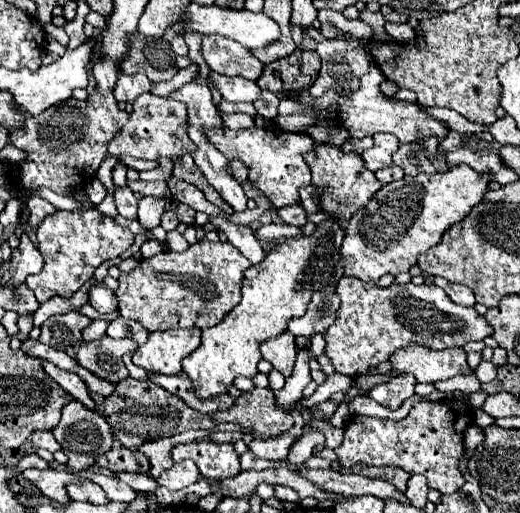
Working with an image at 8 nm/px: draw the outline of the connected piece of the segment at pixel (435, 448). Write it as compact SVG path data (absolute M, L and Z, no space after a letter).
M459 400L449 402L417 402L403 420L381 420L381 418L367 418L367 416L351 416L345 426L343 444L335 450L341 466L351 468L355 464L367 466L399 466L409 474L423 474L429 480L429 488L439 490L441 494L453 494L465 484L463 474L457 468L461 454L465 452L463 446L463 430L473 422L473 410Z

